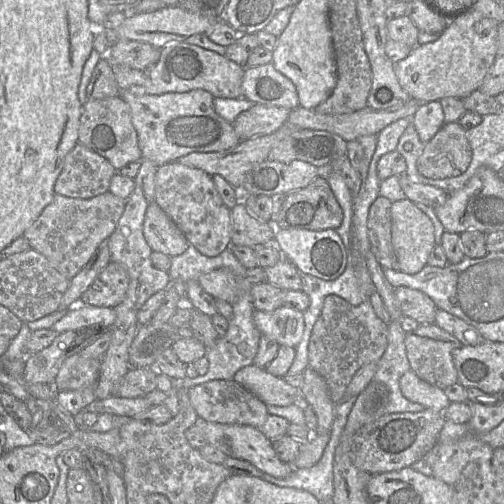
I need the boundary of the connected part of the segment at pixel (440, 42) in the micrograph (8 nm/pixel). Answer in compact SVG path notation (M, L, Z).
M475 11L448 21L437 40L417 44L406 58L394 64L401 87L411 98L422 103L445 97L463 99L479 90L495 60L499 24Z

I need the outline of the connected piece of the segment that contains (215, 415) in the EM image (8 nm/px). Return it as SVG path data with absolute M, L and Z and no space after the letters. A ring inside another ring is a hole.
M210 380L188 389L190 402L199 418L219 424L261 427L267 417L267 405L255 394L232 380Z

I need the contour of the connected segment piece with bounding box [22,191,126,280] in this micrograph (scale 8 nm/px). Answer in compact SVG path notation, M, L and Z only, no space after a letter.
M111 192L90 199L70 198L55 194L52 202L47 205L39 217L23 233L28 240L30 248L47 258L50 264L63 276L71 280L88 263L102 241L111 236L125 209L126 200Z

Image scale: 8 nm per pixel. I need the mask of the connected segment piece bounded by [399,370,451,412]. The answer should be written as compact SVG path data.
M411 370L400 377L399 387L405 398L427 409L443 412L451 403L443 389L425 382Z

